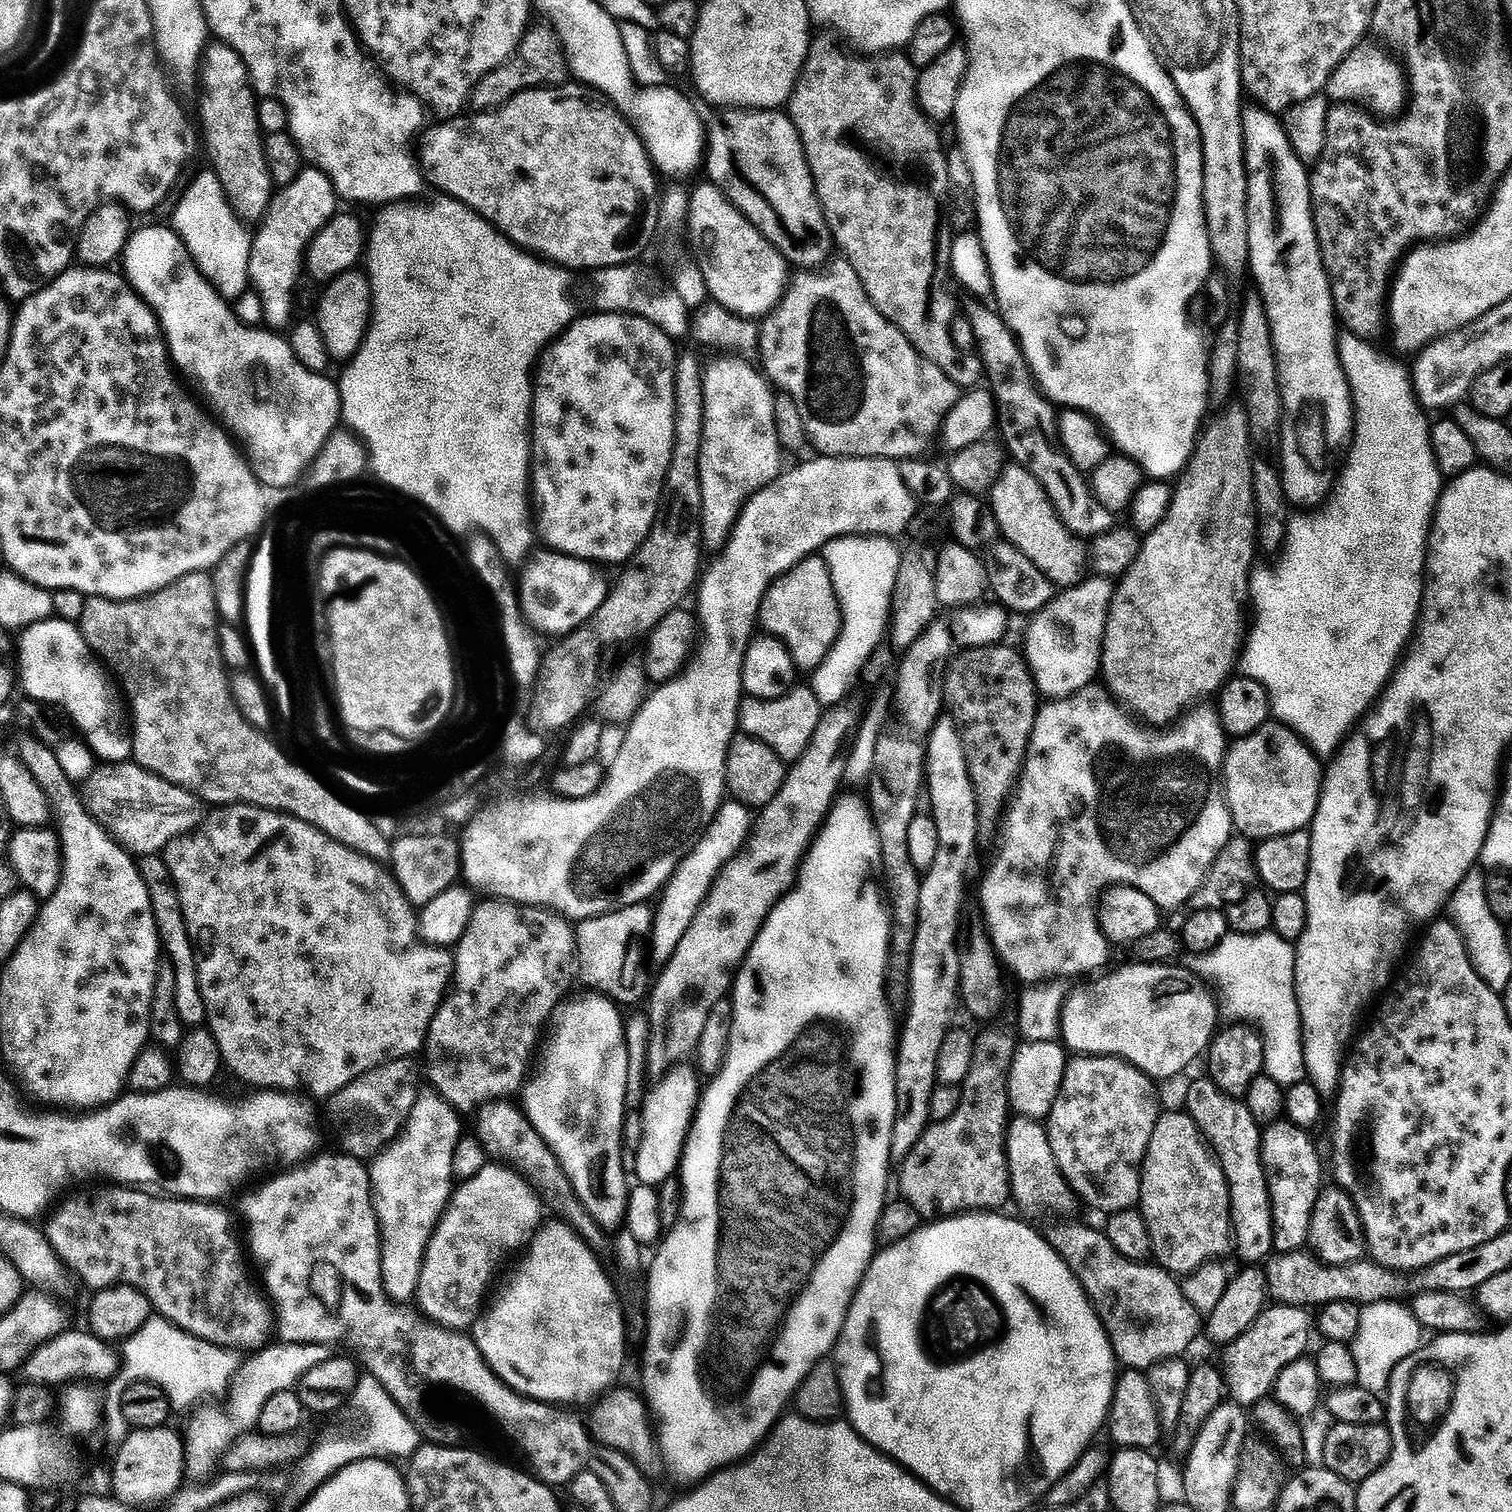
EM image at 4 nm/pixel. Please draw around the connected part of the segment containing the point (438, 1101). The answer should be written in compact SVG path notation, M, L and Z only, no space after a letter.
M434 1090L421 1091L399 1136L375 1157L374 1166L371 1165L369 1176L373 1204L379 1220L384 1288L394 1301L409 1301L409 1297L417 1293L425 1252L454 1191L453 1160L455 1148L462 1138L460 1124L460 1116L451 1104L445 1102Z

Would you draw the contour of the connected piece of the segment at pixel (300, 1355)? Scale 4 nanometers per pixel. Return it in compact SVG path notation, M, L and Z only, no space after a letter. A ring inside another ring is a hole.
M273 1343L249 1355L241 1363L228 1385L228 1412L223 1412L218 1405L209 1408L200 1406L192 1413L192 1421L188 1424L188 1436L184 1440L184 1458L186 1476L192 1482L204 1482L215 1477L216 1467L225 1463L228 1452L237 1444L241 1437L249 1435L256 1428L258 1414L262 1414L262 1406L266 1406L270 1394L293 1391L314 1366L326 1362L330 1355L329 1349L323 1344L286 1344Z

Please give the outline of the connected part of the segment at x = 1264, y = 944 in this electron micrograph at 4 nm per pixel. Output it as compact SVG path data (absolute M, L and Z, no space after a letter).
M1269 930L1260 936L1238 936L1230 934L1210 953L1200 955L1196 954L1191 957L1192 965L1190 971L1192 975L1199 976L1201 980L1207 982L1213 989L1220 988L1220 996L1218 992L1218 1008L1221 1013L1224 1012L1229 1016L1229 1021L1239 1022L1241 1025L1249 1025L1259 1033L1264 1041L1264 1069L1263 1071L1270 1078L1274 1078L1274 1082L1278 1082L1285 1090L1294 1087L1296 1084L1303 1084L1306 1080L1306 1069L1304 1067L1304 1037L1300 1026L1300 1007L1296 1001L1296 949L1289 941L1284 940L1275 932Z

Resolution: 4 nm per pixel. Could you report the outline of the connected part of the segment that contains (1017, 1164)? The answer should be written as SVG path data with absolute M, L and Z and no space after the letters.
M1016 1116L1009 1123L1008 1169L1012 1178L1012 1195L1015 1203L1020 1203L1022 1207L1045 1208L1060 1216L1056 1218L1075 1217L1072 1215L1082 1208L1076 1191L1068 1185L1058 1166L1058 1158L1054 1158L1054 1150L1050 1150L1048 1130L1041 1121Z

